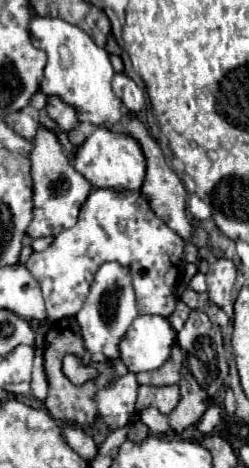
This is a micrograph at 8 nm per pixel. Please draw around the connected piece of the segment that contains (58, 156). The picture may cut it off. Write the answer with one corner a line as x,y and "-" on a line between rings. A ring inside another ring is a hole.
45,127
37,129
29,161
31,161
31,181
33,181
33,219
27,229
27,235
33,239
55,237
63,229
69,229
77,223
79,209
91,191
91,185
81,173
75,171
69,157
63,153
57,133
51,129

